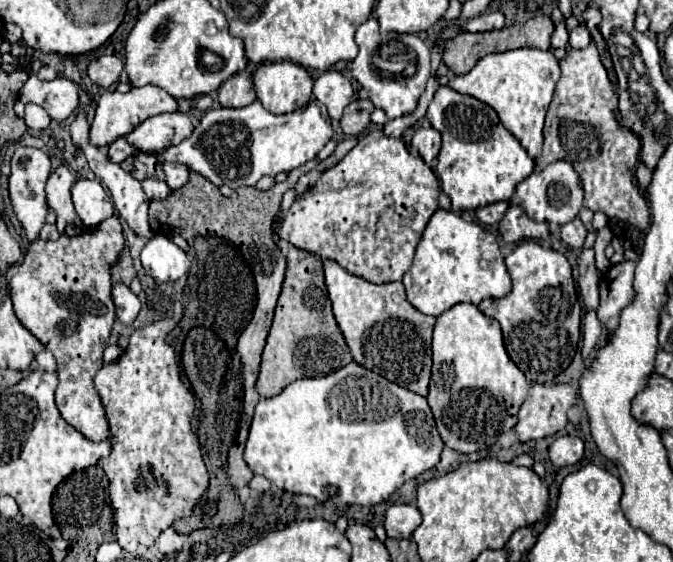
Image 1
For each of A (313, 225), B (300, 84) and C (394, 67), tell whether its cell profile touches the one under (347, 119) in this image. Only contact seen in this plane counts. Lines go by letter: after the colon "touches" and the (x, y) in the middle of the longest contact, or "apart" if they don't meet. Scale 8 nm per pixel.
A: touches (366, 132)
B: apart
C: touches (372, 102)

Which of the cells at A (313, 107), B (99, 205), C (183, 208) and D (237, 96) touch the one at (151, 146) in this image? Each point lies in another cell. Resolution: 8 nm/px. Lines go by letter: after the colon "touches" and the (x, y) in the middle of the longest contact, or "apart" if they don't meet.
A: touches (180, 142)
B: apart
C: apart
D: apart

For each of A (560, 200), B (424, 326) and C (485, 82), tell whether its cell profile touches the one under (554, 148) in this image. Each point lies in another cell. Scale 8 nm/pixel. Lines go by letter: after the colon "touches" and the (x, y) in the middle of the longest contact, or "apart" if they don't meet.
A: touches (574, 169)
B: apart
C: touches (555, 86)

